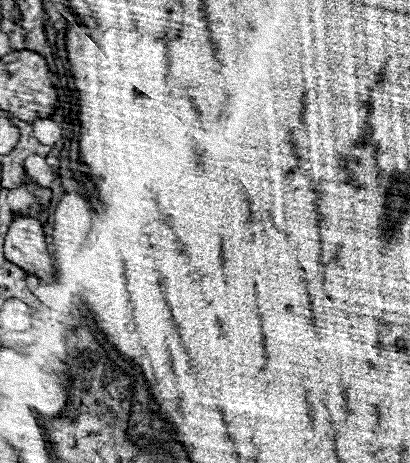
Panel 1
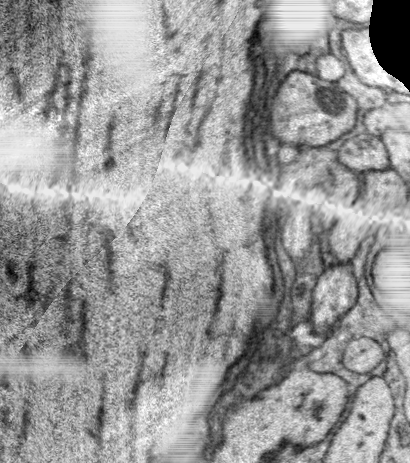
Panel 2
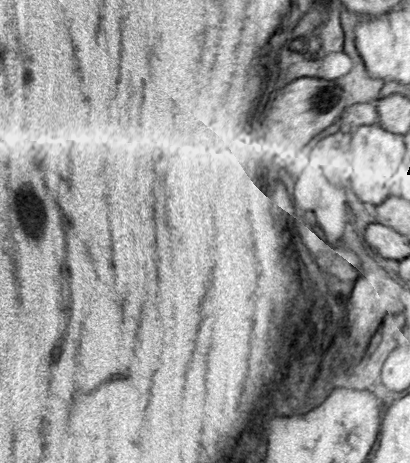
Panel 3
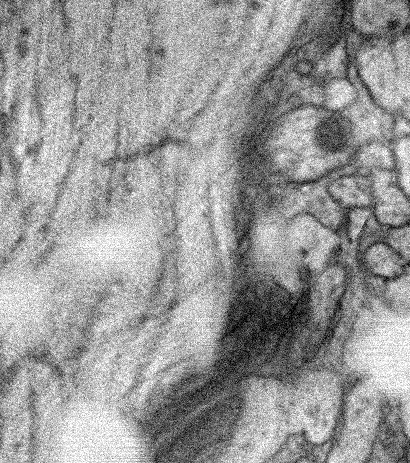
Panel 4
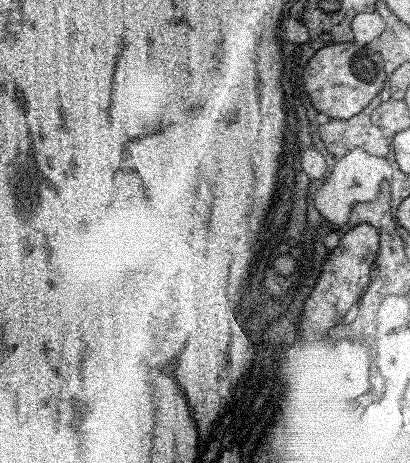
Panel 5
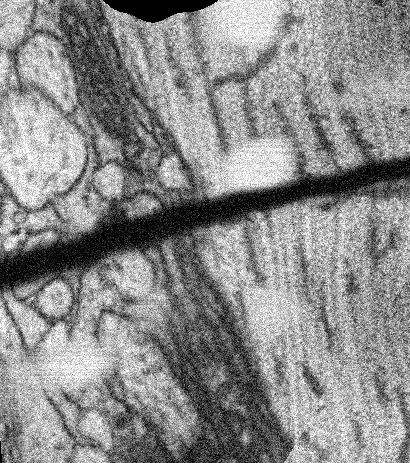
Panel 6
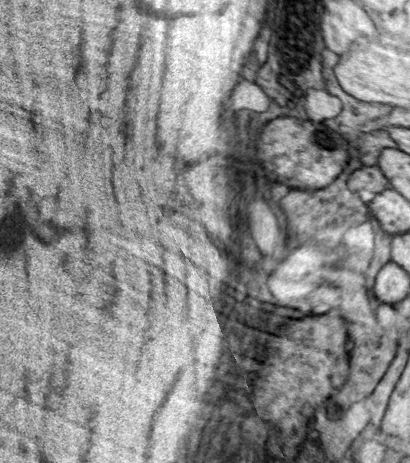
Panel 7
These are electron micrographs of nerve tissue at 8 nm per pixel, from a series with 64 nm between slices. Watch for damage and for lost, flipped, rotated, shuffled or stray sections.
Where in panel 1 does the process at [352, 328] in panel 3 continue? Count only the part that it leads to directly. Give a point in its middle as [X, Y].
[24, 245]

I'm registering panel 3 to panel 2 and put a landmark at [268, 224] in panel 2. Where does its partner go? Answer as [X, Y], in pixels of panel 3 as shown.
[291, 237]

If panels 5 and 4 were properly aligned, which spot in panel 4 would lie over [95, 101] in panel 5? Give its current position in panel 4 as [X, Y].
[66, 76]

